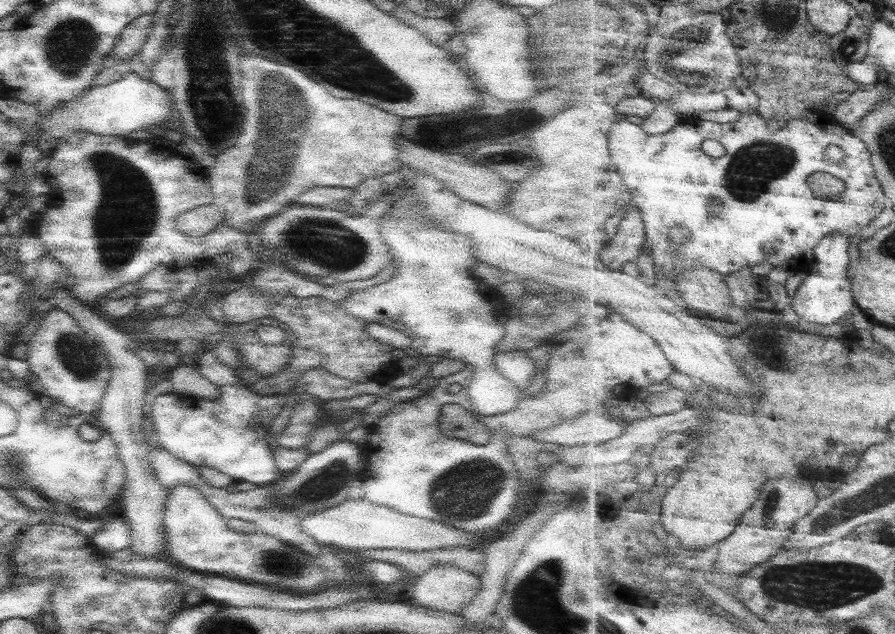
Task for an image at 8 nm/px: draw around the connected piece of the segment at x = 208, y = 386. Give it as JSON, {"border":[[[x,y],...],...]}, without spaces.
{"border":[[[186,363],[178,365],[169,375],[175,397],[194,397],[202,400],[220,398],[220,389],[210,380],[206,380],[196,365]]]}

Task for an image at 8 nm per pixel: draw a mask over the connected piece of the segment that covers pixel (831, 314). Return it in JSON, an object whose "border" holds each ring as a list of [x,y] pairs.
{"border":[[[845,234],[827,236],[815,248],[815,266],[809,272],[794,297],[793,309],[802,320],[814,324],[836,324],[845,316],[856,310],[857,296],[854,292],[853,280],[850,276],[851,265],[854,263],[850,254],[851,237]]]}

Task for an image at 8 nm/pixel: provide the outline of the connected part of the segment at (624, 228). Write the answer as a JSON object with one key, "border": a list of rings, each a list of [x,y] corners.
{"border":[[[631,207],[624,218],[615,223],[615,229],[601,246],[601,259],[609,269],[623,271],[630,262],[637,262],[647,243],[647,230],[642,212],[638,207]]]}

